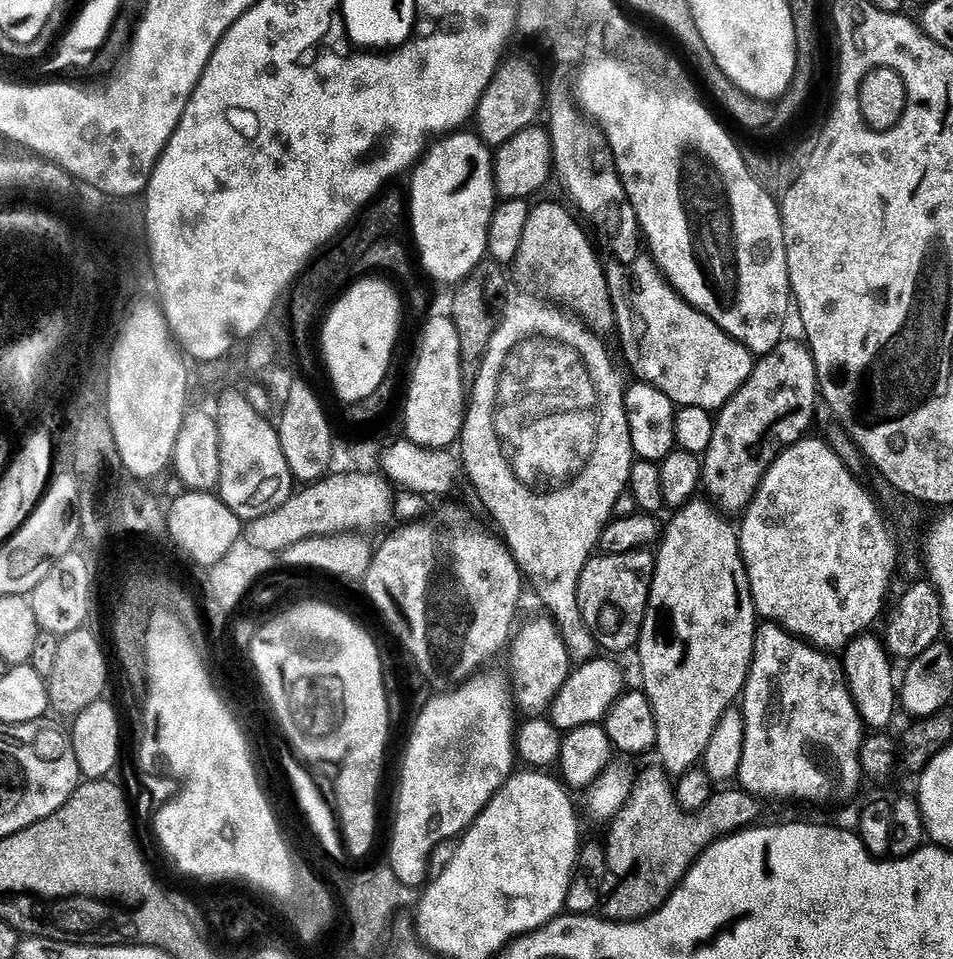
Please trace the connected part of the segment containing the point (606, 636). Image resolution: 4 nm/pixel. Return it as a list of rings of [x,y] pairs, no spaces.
[[[647,547],[626,553],[593,555],[582,570],[578,582],[578,602],[586,626],[596,637],[597,645],[608,652],[635,649],[640,643],[640,631],[648,609],[652,575],[656,569],[655,555]]]

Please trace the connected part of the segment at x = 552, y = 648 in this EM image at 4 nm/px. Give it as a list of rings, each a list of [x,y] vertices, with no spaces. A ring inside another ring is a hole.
[[[546,614],[539,615],[517,629],[508,652],[514,692],[512,698],[515,705],[517,702],[528,714],[540,714],[551,707],[552,700],[565,684],[572,669],[568,647],[557,630],[556,623]]]

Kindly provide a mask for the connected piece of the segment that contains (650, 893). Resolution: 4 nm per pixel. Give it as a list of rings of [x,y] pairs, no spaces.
[[[655,767],[635,777],[629,800],[610,821],[612,829],[606,839],[608,879],[598,912],[615,924],[631,924],[657,912],[709,844],[759,821],[756,819],[760,816],[761,801],[736,786],[729,792],[717,791],[698,813],[683,812],[676,801],[673,781],[663,767]]]

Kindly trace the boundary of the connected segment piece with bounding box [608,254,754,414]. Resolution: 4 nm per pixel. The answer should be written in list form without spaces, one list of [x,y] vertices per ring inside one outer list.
[[[644,254],[633,261],[630,265],[632,276],[620,276],[609,279],[608,285],[612,291],[612,316],[614,324],[616,320],[616,328],[620,331],[620,348],[624,351],[624,360],[632,367],[632,372],[637,381],[652,384],[658,390],[662,390],[662,394],[666,394],[666,398],[670,398],[673,404],[684,407],[702,407],[708,413],[715,413],[717,410],[724,407],[728,403],[736,391],[748,381],[754,367],[754,355],[750,349],[746,347],[740,340],[735,340],[730,334],[726,333],[714,321],[707,317],[706,314],[699,312],[694,306],[690,306],[678,293],[672,289],[671,283],[664,279],[664,273],[656,267],[656,261],[651,255]]]

